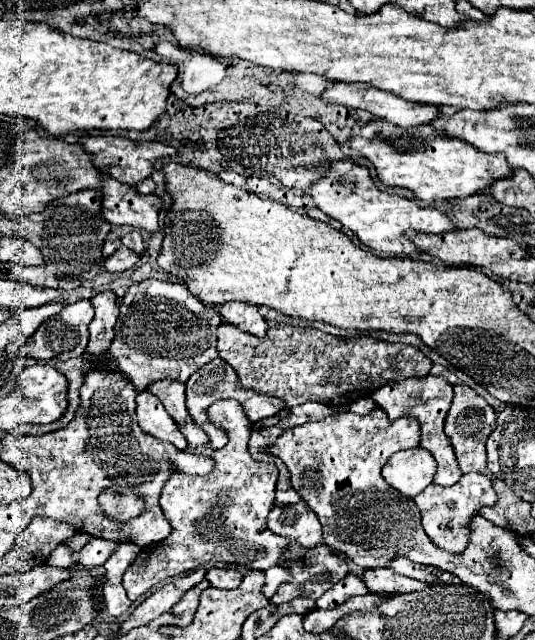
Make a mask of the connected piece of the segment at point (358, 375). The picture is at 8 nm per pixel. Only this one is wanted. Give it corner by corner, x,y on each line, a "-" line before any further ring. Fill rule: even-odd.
230,323
218,327
218,353
238,373
244,389
272,395
286,407
306,401
324,405
350,405
372,395
388,381
428,375
432,361
414,345
390,343
370,335
336,337
314,327
270,323
264,337
250,335

